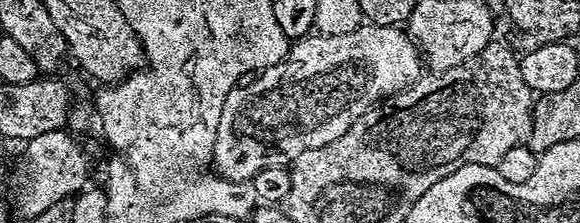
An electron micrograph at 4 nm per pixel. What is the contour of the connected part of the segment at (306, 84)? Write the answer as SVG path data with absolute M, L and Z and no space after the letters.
M363 23L357 29L348 31L344 35L307 35L301 39L295 40L293 44L286 50L286 56L280 63L276 63L272 67L261 70L253 78L254 81L246 89L246 98L242 101L242 106L238 109L238 118L235 119L234 125L229 125L229 120L224 119L218 124L218 142L214 144L213 164L216 166L217 172L228 178L230 181L250 181L260 171L264 171L269 165L285 166L287 163L293 162L294 158L299 157L304 151L315 149L316 147L324 147L328 143L332 143L336 139L340 139L340 135L344 135L344 131L348 131L348 127L352 127L352 123L366 110L374 108L383 99L394 96L395 93L401 93L407 87L419 80L424 73L424 61L420 56L420 49L412 40L409 32L403 31L401 28L393 25L376 25L373 23Z

